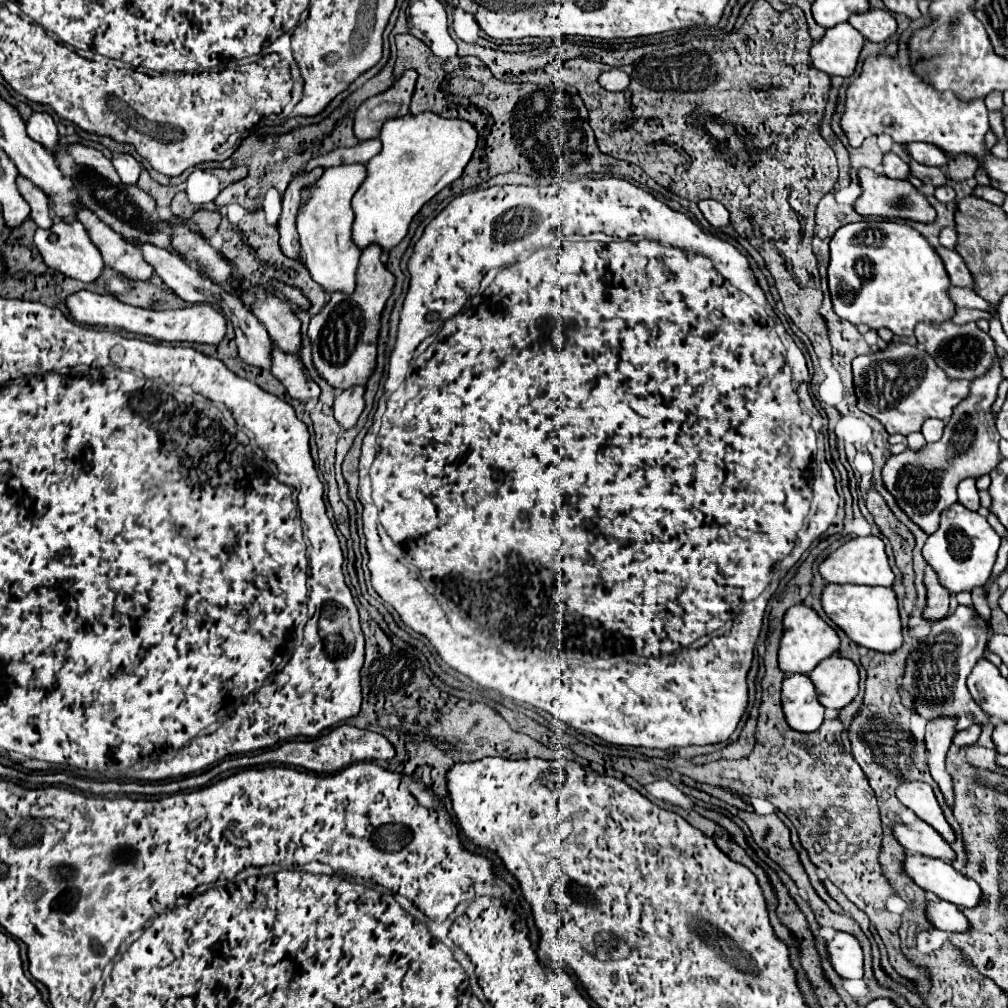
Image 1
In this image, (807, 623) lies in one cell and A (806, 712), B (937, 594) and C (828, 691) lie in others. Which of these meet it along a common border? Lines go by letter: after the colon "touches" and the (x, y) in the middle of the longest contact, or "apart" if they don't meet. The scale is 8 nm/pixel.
A: touches (796, 673)
B: apart
C: touches (821, 661)

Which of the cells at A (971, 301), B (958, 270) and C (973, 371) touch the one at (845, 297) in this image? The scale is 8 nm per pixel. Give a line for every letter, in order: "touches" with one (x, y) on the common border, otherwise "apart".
A: touches (949, 298)
B: touches (943, 265)
C: touches (929, 322)

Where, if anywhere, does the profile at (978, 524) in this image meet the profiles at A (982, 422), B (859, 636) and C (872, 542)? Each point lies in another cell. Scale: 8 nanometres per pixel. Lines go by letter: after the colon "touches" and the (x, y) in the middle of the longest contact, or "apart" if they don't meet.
A: touches (940, 517)
B: apart
C: apart

